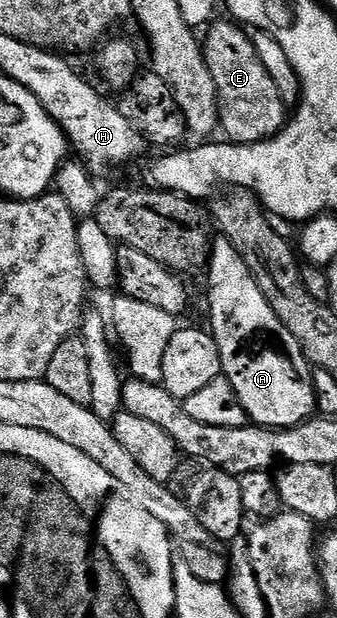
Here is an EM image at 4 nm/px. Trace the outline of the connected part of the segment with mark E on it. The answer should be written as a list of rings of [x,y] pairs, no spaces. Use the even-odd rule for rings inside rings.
[[[234,21],[210,23],[207,39],[202,39],[203,55],[219,97],[219,125],[226,141],[244,146],[266,142],[278,134],[289,121],[289,109],[282,102],[277,85],[262,64],[246,29]]]

